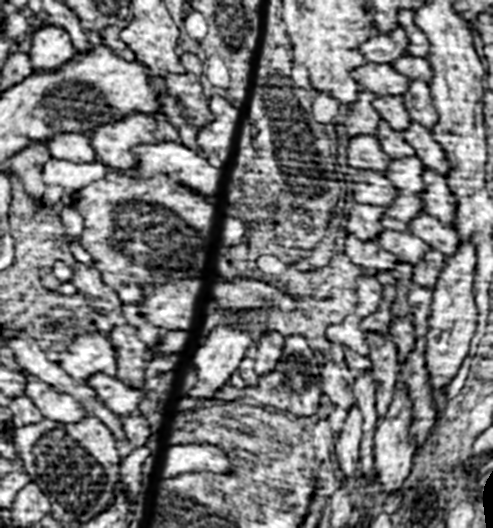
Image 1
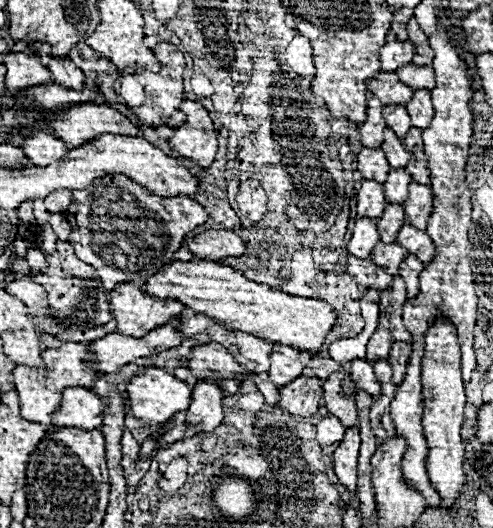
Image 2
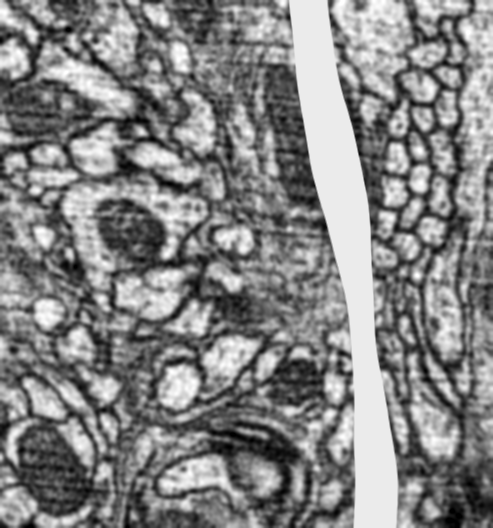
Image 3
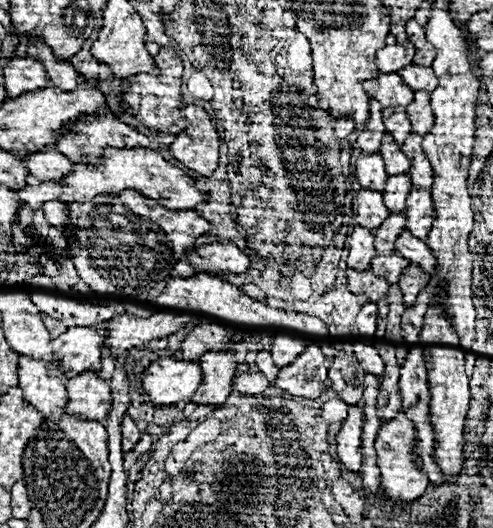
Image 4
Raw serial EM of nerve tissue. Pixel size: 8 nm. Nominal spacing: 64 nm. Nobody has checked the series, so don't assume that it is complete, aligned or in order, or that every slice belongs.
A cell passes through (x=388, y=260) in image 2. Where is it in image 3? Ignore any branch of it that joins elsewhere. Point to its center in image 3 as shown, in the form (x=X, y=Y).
(x=409, y=248)

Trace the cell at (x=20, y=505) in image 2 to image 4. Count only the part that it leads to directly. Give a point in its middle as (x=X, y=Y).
(x=21, y=501)

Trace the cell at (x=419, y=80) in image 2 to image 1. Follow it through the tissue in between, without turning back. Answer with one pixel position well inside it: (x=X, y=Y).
(x=416, y=68)

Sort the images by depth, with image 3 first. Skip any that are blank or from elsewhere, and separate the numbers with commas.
3, 1, 4, 2

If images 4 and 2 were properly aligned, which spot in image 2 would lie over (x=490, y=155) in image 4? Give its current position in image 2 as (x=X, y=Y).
(x=491, y=148)

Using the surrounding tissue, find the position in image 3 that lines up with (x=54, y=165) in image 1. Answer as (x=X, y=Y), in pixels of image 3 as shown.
(x=30, y=170)

